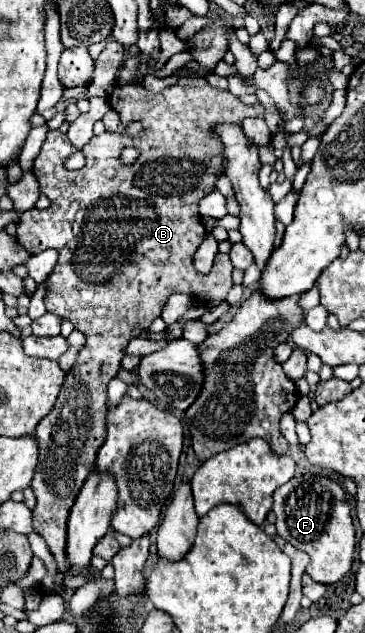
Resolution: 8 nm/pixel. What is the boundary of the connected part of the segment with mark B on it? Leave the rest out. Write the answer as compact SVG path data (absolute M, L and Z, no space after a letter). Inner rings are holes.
M130 55L120 69L120 75L114 83L114 89L108 97L110 107L118 111L124 125L130 121L140 121L144 125L144 135L130 139L118 133L94 135L84 147L86 165L82 169L70 171L64 167L66 159L78 149L68 141L62 131L48 131L40 155L34 163L34 175L40 181L42 193L52 201L50 209L30 209L22 215L18 223L18 241L30 251L40 253L44 249L56 249L60 253L58 265L48 277L46 291L46 309L58 317L64 317L74 323L78 331L86 335L86 343L78 353L76 365L66 373L64 387L56 407L38 423L38 465L32 479L32 491L36 495L34 507L34 529L46 539L58 571L66 571L68 563L64 561L64 539L66 539L66 519L68 511L84 485L86 477L94 469L96 451L106 439L106 385L116 377L120 369L122 351L132 337L138 337L150 327L150 323L160 315L166 299L172 293L192 295L194 301L224 301L232 289L232 263L228 255L218 255L214 259L212 271L200 275L194 269L194 253L204 241L206 229L200 223L198 203L210 191L216 189L216 181L224 175L224 145L214 129L222 123L240 125L246 117L266 117L266 107L262 103L246 105L226 89L212 87L202 75L194 71L176 71L178 81L170 87L164 87L158 93L152 93L144 87L144 81L136 77L140 69L140 55ZM124 147L138 149L138 159L132 165L122 163L120 151Z

